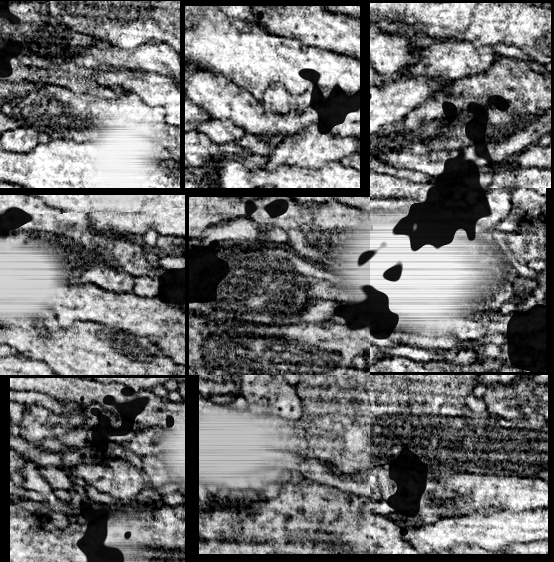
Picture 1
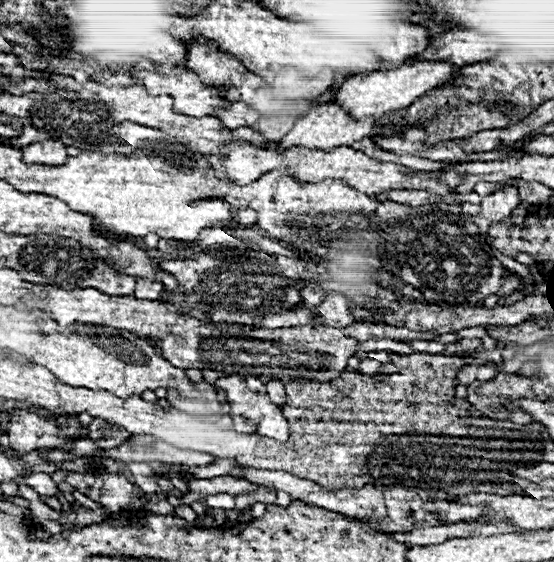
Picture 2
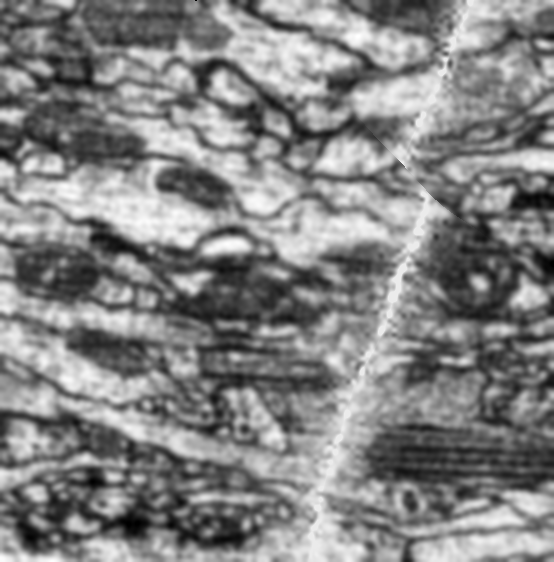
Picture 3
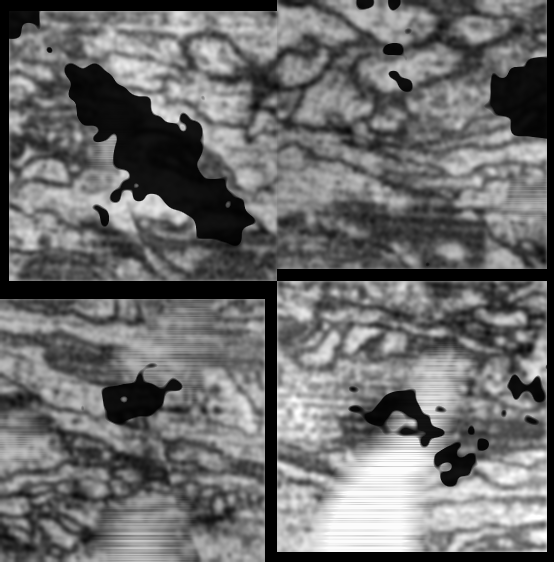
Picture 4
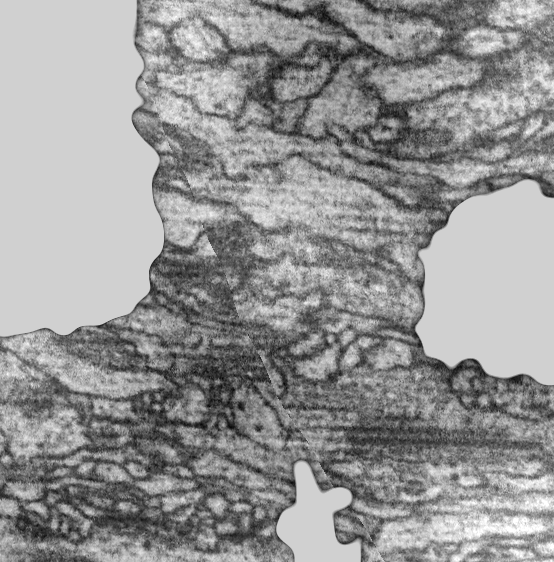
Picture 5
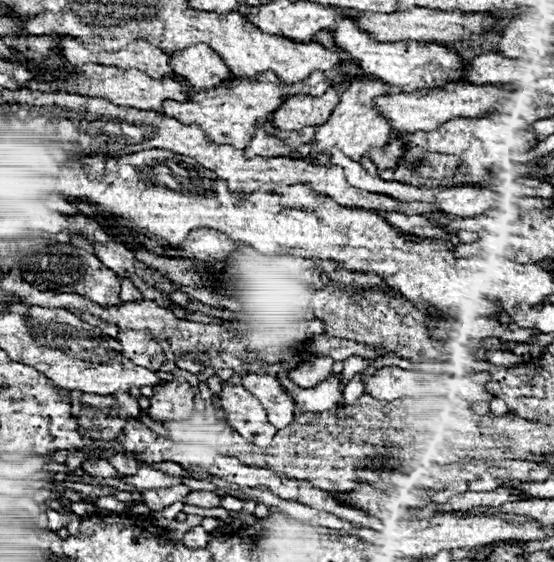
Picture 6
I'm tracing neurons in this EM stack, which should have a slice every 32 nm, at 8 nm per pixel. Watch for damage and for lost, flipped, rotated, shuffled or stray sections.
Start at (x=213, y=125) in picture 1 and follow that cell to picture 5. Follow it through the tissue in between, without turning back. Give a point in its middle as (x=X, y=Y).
(x=254, y=114)

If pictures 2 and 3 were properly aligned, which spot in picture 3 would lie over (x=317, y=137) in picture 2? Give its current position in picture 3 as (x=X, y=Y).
(x=340, y=169)

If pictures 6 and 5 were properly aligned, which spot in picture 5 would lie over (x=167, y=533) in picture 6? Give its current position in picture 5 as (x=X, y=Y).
(x=179, y=537)

